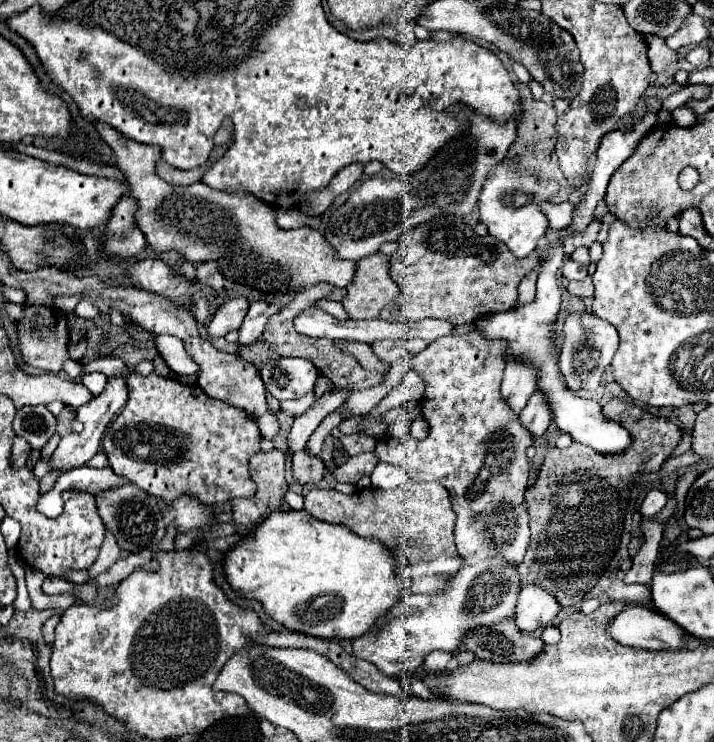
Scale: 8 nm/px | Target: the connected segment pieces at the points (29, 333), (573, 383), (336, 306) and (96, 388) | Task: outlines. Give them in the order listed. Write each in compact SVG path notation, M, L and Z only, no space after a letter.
M24 306L24 318L16 322L18 326L18 350L22 354L24 364L30 364L34 368L40 368L44 372L62 372L64 362L70 358L68 356L68 344L70 344L70 334L68 334L68 320L62 312L56 308L44 308L44 306Z
M594 314L568 316L564 324L564 332L562 332L562 350L560 350L560 360L558 360L558 366L566 378L568 388L576 392L596 390L616 350L618 350L618 332L612 324L596 318Z
M322 302L322 304L316 304L316 306L326 310L328 314L332 314L334 318L340 318L340 320L348 318L348 314L346 314L346 310L344 310L344 306L340 302Z
M98 372L86 374L86 376L84 376L84 382L86 382L86 388L88 388L94 396L100 396L102 390L104 390L104 386L106 386L106 376L104 376L104 374L98 374Z

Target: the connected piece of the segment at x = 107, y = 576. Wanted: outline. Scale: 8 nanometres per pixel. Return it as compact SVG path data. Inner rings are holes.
M130 554L122 560L118 560L110 570L106 570L104 574L100 574L96 578L96 584L98 586L112 586L112 584L118 584L120 580L124 580L124 576L128 576L132 570L136 570L138 566L144 566L146 562L150 562L152 556L144 556L144 554Z

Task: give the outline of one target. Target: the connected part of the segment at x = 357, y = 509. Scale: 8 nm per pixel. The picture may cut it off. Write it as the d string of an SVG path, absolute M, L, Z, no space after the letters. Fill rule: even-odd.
M408 482L394 490L364 488L354 494L312 488L304 496L304 510L316 520L348 526L362 538L376 538L398 560L398 574L408 580L404 594L438 594L464 566L454 544L454 510L448 490L438 482Z

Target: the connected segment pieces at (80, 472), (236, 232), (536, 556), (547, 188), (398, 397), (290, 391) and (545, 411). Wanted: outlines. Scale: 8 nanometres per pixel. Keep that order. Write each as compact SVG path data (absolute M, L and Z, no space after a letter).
M80 466L76 470L72 470L72 472L62 474L56 480L56 484L54 484L50 494L60 494L62 490L82 490L82 492L96 494L100 490L116 488L116 486L122 486L122 484L124 484L124 478L116 476L110 468L96 470L96 468Z
M98 124L96 130L112 148L116 164L130 186L130 196L138 204L134 222L158 254L176 250L192 264L216 260L224 278L264 294L304 292L318 282L346 288L354 280L356 262L338 258L322 232L310 228L282 230L276 226L276 212L250 196L214 190L202 182L170 186L154 170L160 162L158 146L134 142L106 124Z
M612 398L602 408L602 412L604 416L608 416L608 420L622 424L632 434L632 446L628 446L624 454L614 454L614 456L600 454L580 442L574 442L566 450L552 448L546 454L546 460L542 464L536 484L526 490L526 504L530 512L532 536L530 536L530 546L526 550L524 562L518 566L518 574L522 578L520 586L528 586L528 584L544 586L548 592L552 592L552 596L564 608L578 604L598 584L598 580L602 578L602 574L606 572L610 560L614 558L618 550L624 514L628 508L628 502L618 502L618 494L626 492L634 484L638 472L642 472L646 464L648 466L654 466L654 462L656 466L662 464L674 452L674 448L684 436L678 424L666 418L660 418L660 416L652 416L648 410L642 410L620 398Z
M500 162L498 166L494 166L494 170L490 172L490 176L486 178L486 184L482 188L480 194L480 220L488 226L488 232L492 236L496 236L498 240L502 240L510 252L516 258L524 258L530 252L536 250L538 240L544 236L548 222L544 222L546 214L540 210L540 202L548 200L548 196L556 196L560 190L560 186L556 182L540 182L530 170L522 170L522 168L514 168L510 162Z
M410 370L406 376L404 376L404 380L372 410L372 418L374 420L378 420L382 414L386 414L390 408L394 408L394 406L402 406L402 404L406 404L406 402L420 402L422 400L422 396L424 396L424 388L426 388L426 384L424 384L424 380L414 372L414 370Z
M280 358L264 364L260 376L276 400L298 400L314 392L318 370L304 358Z
M536 390L532 394L532 398L528 400L526 408L520 412L520 424L534 436L534 438L540 438L548 424L550 424L552 416L550 416L550 408L546 406L546 398L540 390Z

